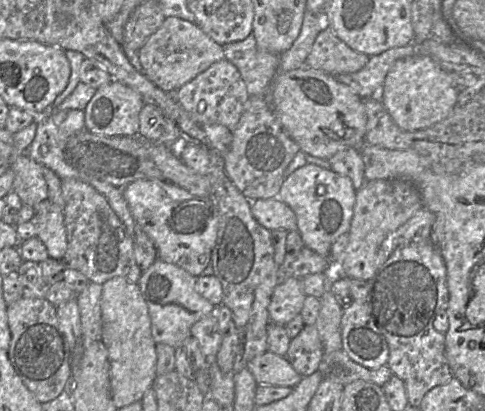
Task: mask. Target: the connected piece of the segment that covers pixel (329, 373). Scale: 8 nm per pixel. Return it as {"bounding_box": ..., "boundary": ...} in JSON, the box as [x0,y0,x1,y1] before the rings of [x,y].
{"bounding_box":[318,349,393,385],"boundary":[[[343,349],[324,352],[318,371],[323,378],[346,385],[355,380],[363,380],[384,385],[393,375],[387,365],[368,369],[352,361]]]}

